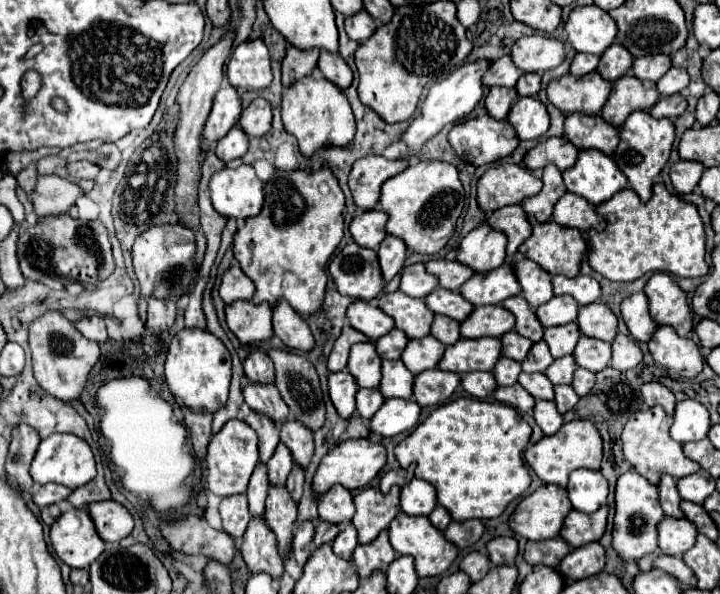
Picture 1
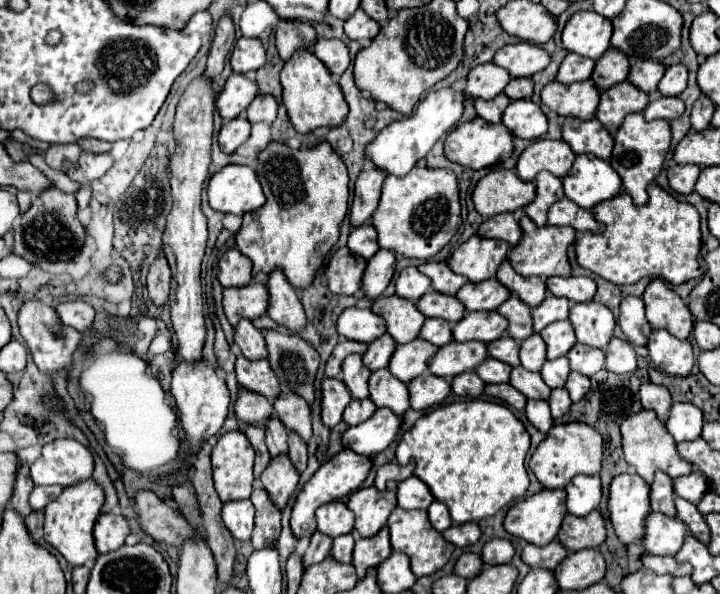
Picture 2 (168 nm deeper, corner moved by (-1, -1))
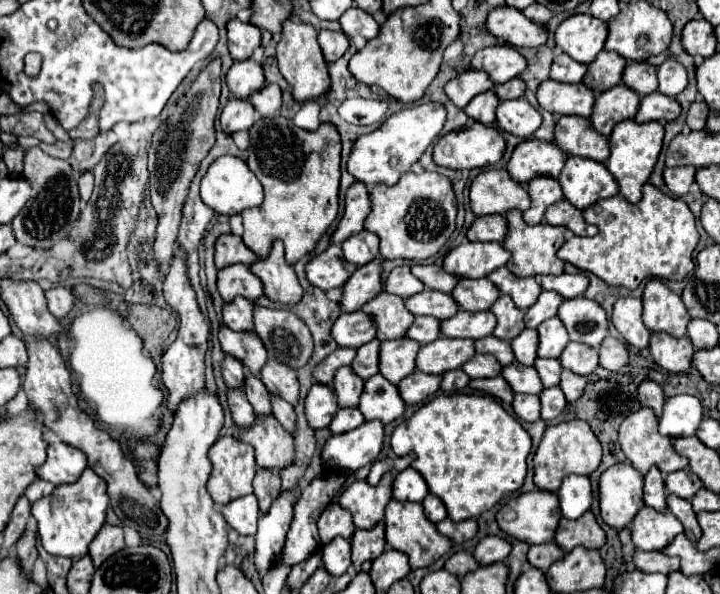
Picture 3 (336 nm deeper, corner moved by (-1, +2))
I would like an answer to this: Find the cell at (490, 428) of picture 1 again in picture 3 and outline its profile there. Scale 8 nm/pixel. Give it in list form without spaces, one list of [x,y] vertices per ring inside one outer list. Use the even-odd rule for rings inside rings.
[[[440,395],[424,403],[410,419],[400,423],[392,433],[392,451],[400,455],[416,453],[412,467],[424,477],[430,493],[440,497],[452,521],[464,521],[492,509],[504,493],[522,487],[526,477],[526,457],[532,449],[530,435],[524,427],[492,397],[488,395]]]

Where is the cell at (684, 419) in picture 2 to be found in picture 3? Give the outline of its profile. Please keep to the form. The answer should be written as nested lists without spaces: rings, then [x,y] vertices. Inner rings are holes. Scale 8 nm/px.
[[[692,395],[668,397],[660,419],[660,433],[672,439],[688,437],[696,433],[700,421],[702,421],[702,405],[698,397]]]

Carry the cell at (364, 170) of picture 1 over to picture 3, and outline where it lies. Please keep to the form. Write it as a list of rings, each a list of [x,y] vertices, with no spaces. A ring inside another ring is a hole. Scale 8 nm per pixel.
[[[354,181],[346,193],[346,211],[338,223],[338,229],[332,235],[332,243],[342,243],[350,235],[360,233],[364,229],[364,221],[370,211],[372,211],[372,201],[368,187],[360,185],[360,181]]]

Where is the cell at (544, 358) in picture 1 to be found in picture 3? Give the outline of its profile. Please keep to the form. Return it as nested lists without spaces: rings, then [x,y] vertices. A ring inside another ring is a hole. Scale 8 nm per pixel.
[[[524,329],[516,339],[512,339],[512,351],[516,355],[516,361],[522,365],[534,365],[536,361],[536,349],[538,349],[538,331],[536,329]]]

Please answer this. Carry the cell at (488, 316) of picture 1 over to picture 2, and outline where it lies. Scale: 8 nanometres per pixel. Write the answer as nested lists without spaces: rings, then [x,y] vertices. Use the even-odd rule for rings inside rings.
[[[466,312],[464,318],[452,326],[452,338],[458,342],[494,342],[506,334],[506,328],[508,322],[498,312]]]

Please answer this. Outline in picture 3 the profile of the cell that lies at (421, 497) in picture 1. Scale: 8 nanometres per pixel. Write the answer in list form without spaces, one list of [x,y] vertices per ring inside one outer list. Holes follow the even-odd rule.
[[[408,467],[396,475],[392,489],[394,489],[394,499],[404,501],[404,503],[406,501],[418,501],[420,503],[428,495],[428,485],[426,485],[424,477],[412,467]]]

